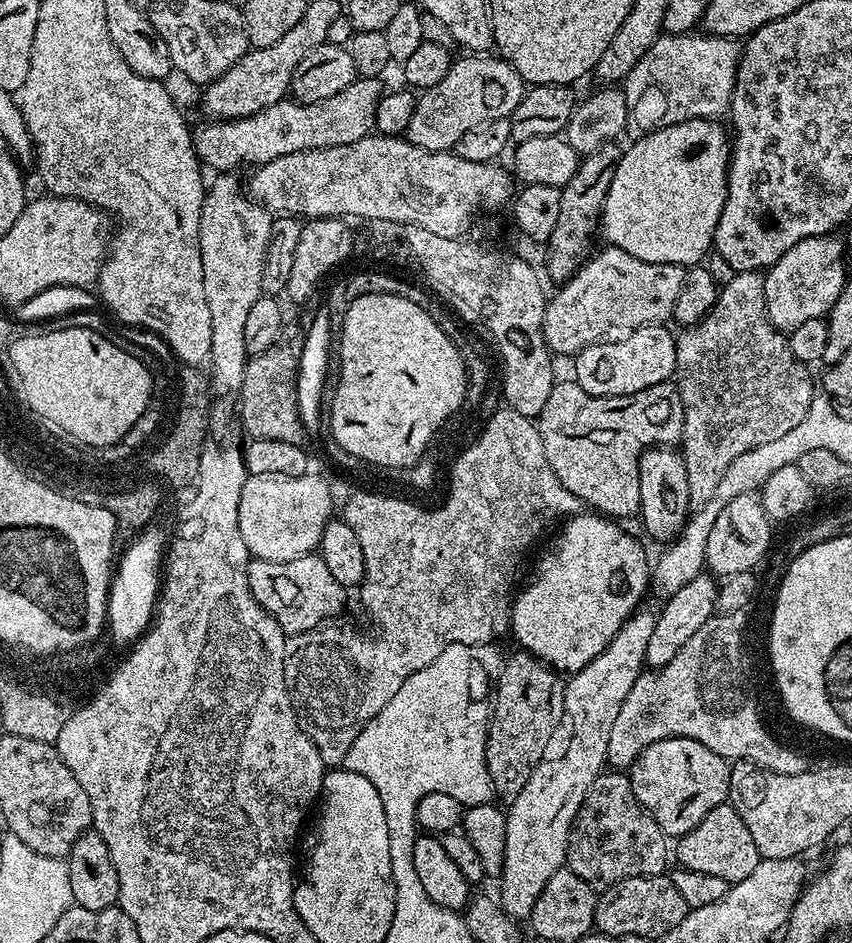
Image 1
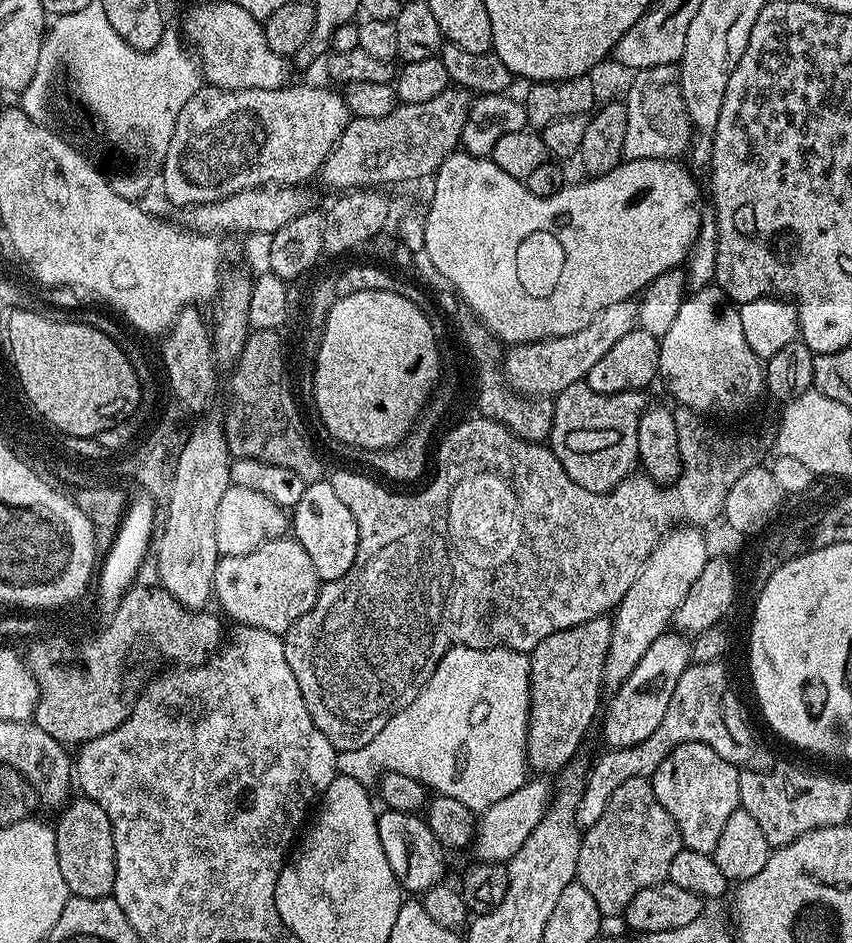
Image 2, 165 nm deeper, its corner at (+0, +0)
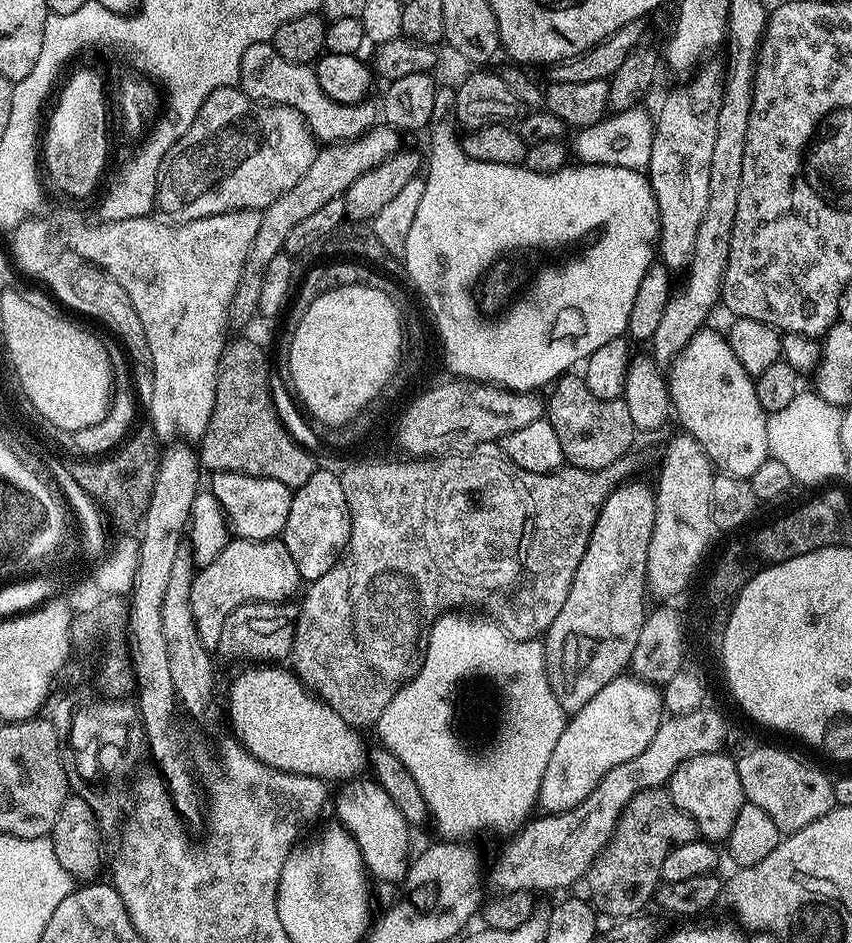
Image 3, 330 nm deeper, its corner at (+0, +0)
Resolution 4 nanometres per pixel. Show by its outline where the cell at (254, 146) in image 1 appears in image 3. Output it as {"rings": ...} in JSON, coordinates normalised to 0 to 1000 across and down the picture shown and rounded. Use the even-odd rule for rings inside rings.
{"rings":[[[277,91],[257,93],[237,108],[237,117],[232,117],[232,125],[228,125],[223,138],[190,168],[183,194],[183,221],[192,224],[191,228],[202,235],[231,233],[285,221],[312,222],[364,180],[372,160],[373,148],[350,117],[296,106]]]}

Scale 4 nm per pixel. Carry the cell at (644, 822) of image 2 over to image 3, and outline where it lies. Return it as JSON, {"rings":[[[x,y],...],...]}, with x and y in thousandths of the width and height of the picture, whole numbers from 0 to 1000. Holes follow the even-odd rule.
{"rings":[[[778,835],[759,836],[744,846],[739,846],[736,855],[729,859],[728,866],[723,872],[723,878],[714,889],[714,895],[697,910],[695,917],[688,926],[689,949],[697,960],[701,968],[718,971],[719,977],[730,976],[735,971],[744,971],[757,966],[756,963],[769,951],[771,942],[777,934],[777,914],[782,914],[782,906],[805,893],[818,890],[817,874],[796,855],[791,855],[788,844]]]}

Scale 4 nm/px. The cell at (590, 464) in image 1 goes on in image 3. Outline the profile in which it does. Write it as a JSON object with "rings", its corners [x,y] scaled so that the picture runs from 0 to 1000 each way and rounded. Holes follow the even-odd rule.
{"rings":[[[663,397],[657,400],[647,408],[646,415],[648,418],[643,418],[641,422],[641,444],[646,448],[646,452],[650,452],[650,460],[655,460],[655,469],[660,469],[660,477],[662,478],[662,487],[673,496],[685,496],[689,501],[701,501],[707,498],[711,494],[719,492],[725,486],[738,483],[739,476],[737,475],[742,471],[742,466],[749,462],[744,448],[739,448],[739,435],[735,435],[735,426],[729,422],[727,424],[712,424],[711,422],[697,422],[697,418],[692,418],[690,410],[685,408],[684,402],[676,397]]]}

